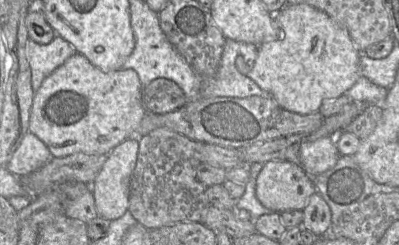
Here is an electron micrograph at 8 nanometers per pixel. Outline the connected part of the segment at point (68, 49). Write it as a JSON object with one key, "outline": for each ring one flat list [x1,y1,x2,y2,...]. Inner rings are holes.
{"outline":[[58,34,47,45,41,45,28,39,27,57,31,68,31,84,34,93,41,87,43,81,77,51,74,46]]}

